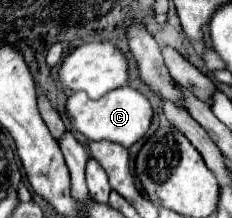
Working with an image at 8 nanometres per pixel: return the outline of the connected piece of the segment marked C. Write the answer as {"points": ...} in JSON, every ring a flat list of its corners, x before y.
{"points":[[130,86,116,88,102,96,100,100,90,100,84,96,84,92,74,92,66,102,66,114,72,122,72,126,86,138,86,140,108,140,116,142,124,148,130,148,136,144,150,128,152,122,152,106,144,94]]}

